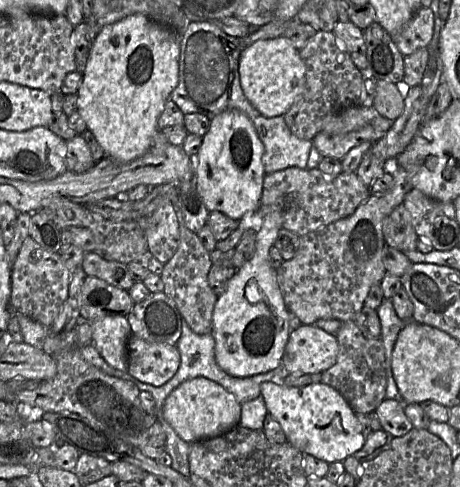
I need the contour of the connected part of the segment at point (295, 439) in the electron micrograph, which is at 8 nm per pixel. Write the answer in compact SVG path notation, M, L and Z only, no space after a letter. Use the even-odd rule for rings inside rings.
M263 382L260 386L260 396L264 399L268 414L281 425L287 442L303 454L314 456L331 464L343 462L365 444L367 434L361 432L361 424L355 416L355 411L336 389L327 384L320 382L302 387L287 387L282 383Z

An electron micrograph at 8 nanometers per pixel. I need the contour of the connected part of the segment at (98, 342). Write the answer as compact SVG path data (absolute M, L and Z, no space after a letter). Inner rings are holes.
M105 316L90 324L93 345L102 358L113 368L127 371L127 340L132 335L127 316Z

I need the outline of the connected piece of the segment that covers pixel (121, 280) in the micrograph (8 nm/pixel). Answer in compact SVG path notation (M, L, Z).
M95 252L85 253L80 266L86 276L99 278L126 291L136 283L126 264L106 260Z

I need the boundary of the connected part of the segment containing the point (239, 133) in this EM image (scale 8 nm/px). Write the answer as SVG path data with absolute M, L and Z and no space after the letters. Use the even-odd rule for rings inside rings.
M227 110L227 111L221 112L213 116L210 119L209 130L202 137L202 143L201 143L198 153L196 155L190 156L191 167L197 178L198 192L200 196L202 197L203 202L206 208L209 210L209 212L212 212L212 211L222 212L223 214L229 216L230 218L239 221L244 215L249 216L258 209L260 198L261 198L261 193L262 193L262 188L263 188L263 180L266 175L265 168L264 168L263 161L262 161L263 153L264 153L263 144L261 140L259 139L251 120L245 114L237 110Z

